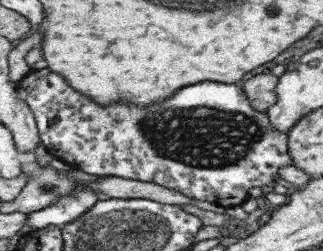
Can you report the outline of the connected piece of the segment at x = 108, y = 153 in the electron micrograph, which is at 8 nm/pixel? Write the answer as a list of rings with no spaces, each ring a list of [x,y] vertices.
[[[48,67],[31,70],[17,84],[17,93],[35,114],[43,147],[54,158],[97,177],[117,176],[155,183],[199,201],[240,206],[249,199],[249,189],[274,187],[277,179],[283,180],[281,169],[285,166],[292,169],[295,163],[290,147],[291,131],[275,130],[271,117],[253,106],[241,84],[197,83],[179,91],[175,99],[151,107],[127,103],[104,106],[71,87],[63,75]]]

